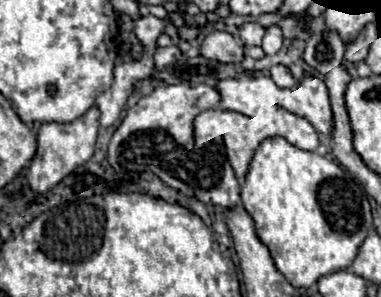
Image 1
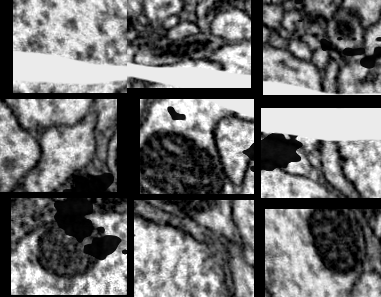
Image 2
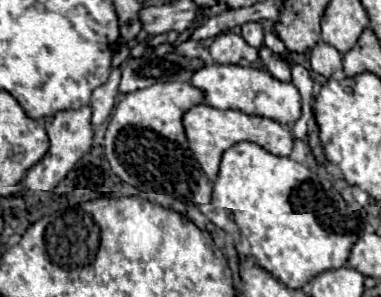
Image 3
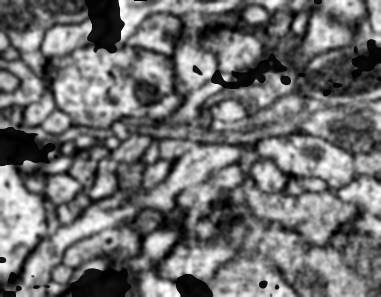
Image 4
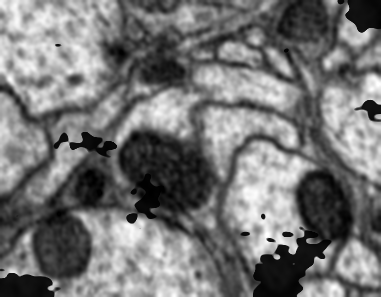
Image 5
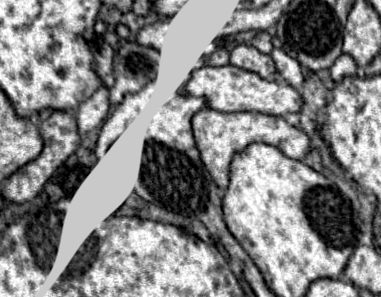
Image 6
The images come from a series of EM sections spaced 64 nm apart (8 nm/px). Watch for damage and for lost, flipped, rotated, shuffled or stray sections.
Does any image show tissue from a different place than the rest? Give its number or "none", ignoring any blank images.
4

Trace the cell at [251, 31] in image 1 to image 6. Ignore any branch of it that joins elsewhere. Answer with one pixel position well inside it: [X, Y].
[262, 41]

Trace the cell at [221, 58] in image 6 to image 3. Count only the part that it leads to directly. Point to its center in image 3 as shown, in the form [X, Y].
[192, 49]

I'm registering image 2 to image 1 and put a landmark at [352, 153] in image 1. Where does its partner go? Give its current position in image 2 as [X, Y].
[345, 177]

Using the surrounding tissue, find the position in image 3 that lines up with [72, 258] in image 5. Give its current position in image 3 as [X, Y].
[82, 253]

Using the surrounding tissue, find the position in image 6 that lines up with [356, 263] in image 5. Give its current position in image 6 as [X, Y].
[369, 269]

